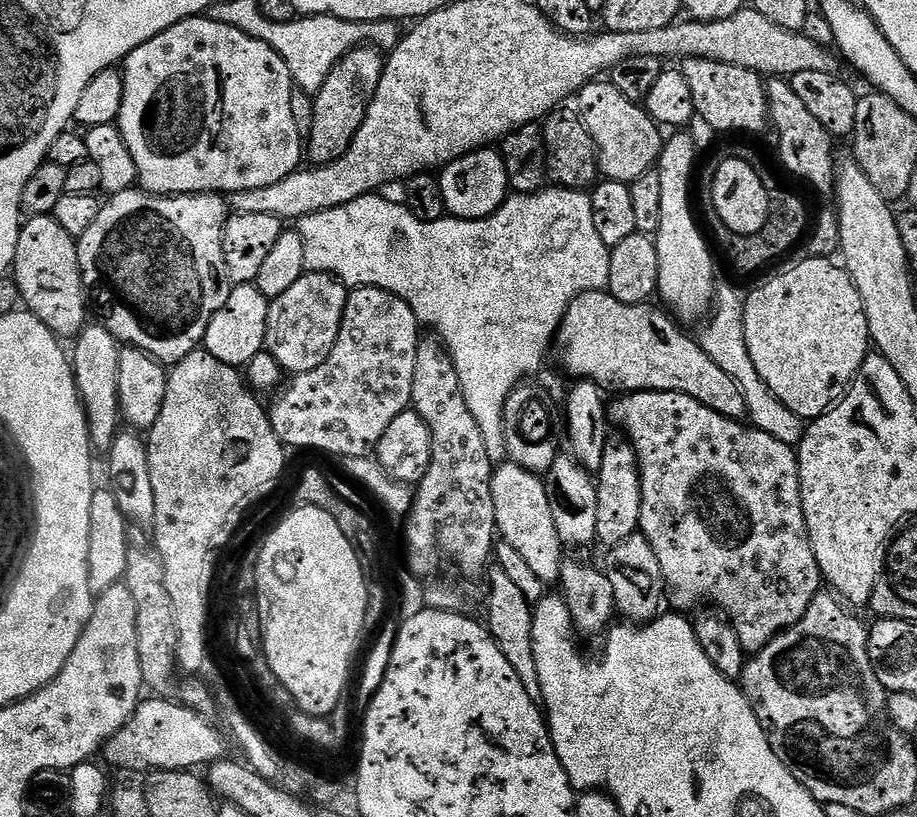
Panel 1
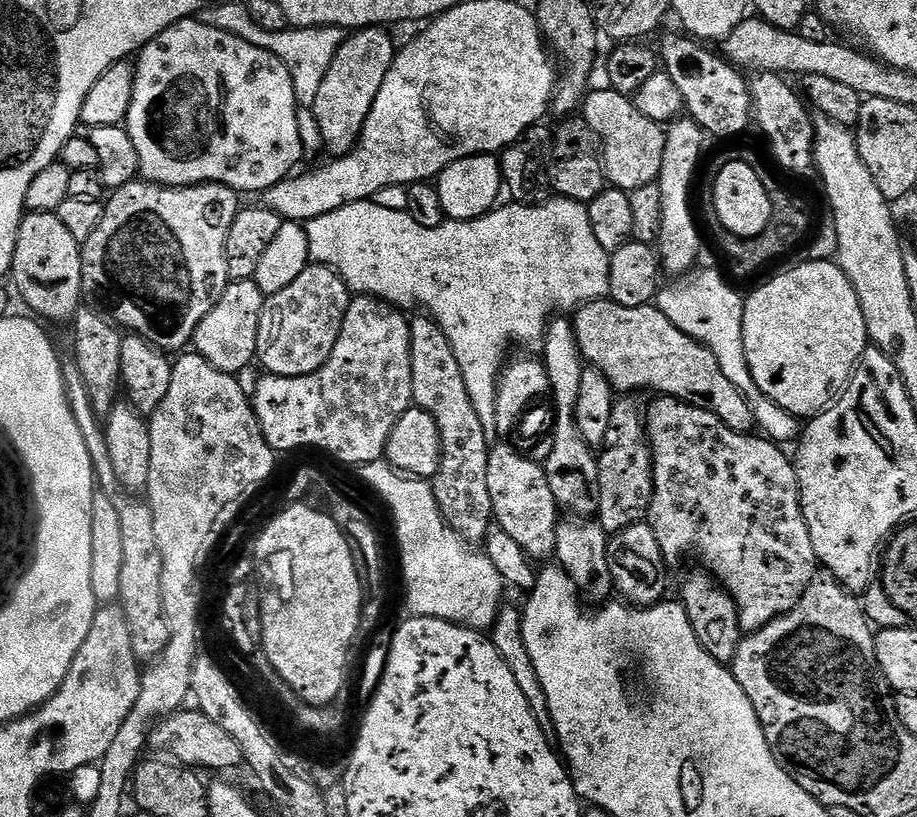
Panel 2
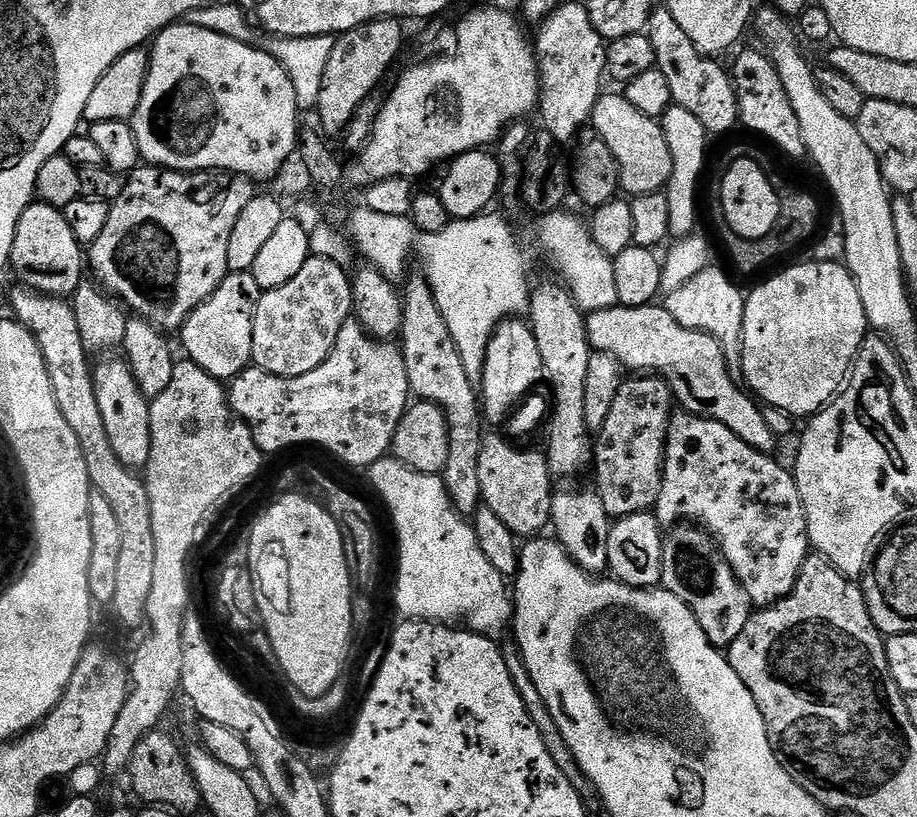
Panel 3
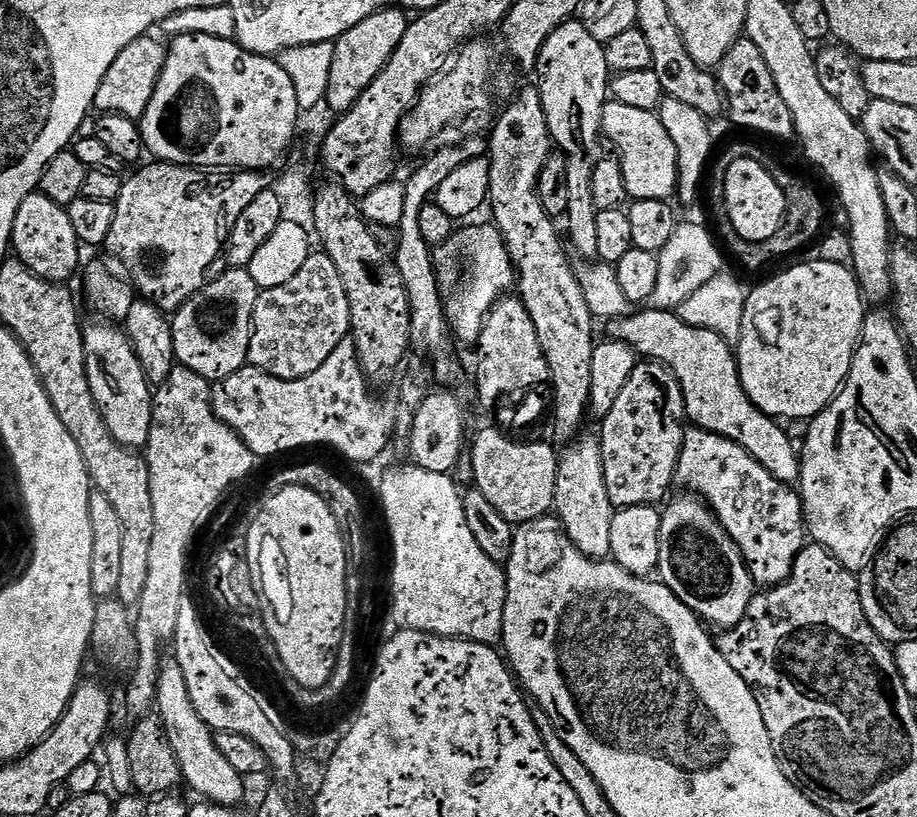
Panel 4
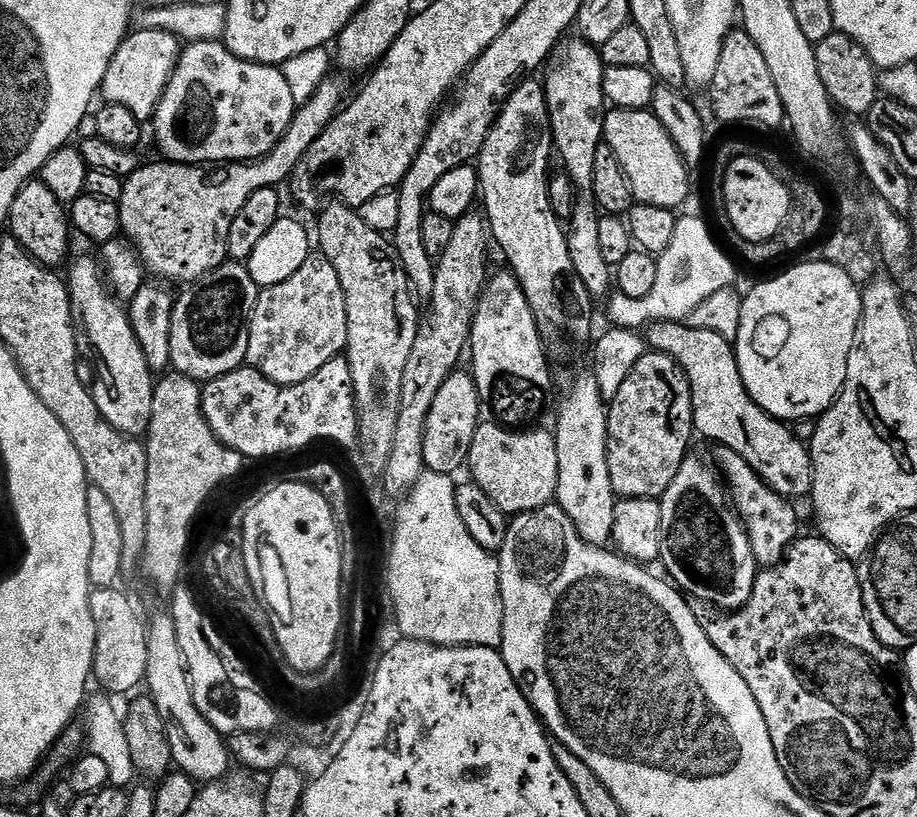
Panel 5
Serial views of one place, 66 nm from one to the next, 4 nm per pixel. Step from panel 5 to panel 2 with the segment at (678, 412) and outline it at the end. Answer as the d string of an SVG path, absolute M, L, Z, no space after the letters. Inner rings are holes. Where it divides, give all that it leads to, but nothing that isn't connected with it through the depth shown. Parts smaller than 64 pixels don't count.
M624 394L613 403L610 426L604 445L598 449L598 490L595 519L604 531L615 534L626 526L641 523L652 501L652 448L648 445L646 412L632 394Z

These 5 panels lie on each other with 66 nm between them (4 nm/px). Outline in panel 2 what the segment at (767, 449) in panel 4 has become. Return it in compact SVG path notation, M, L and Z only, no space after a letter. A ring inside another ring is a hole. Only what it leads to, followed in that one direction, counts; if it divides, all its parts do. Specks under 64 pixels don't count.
M605 298L591 300L588 304L577 307L575 312L574 327L581 357L591 367L600 368L617 393L636 394L639 393L639 388L653 388L653 393L672 396L690 406L710 410L710 414L726 422L730 430L747 433L753 431L750 406L746 398L742 398L738 386L733 386L726 379L726 374L722 374L718 358L714 358L714 354L710 354L710 350L706 350L706 346L702 346L694 338L682 334L682 330L678 330L678 326L674 326L674 322L670 322L670 318L666 318L666 314L662 314L659 307L627 308L616 304L611 298Z

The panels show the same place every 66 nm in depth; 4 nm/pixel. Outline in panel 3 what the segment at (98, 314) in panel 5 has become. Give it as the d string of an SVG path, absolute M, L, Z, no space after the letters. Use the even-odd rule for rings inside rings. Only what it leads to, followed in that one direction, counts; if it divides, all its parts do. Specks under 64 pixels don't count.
M104 358L99 365L95 365L92 373L92 381L96 387L96 397L98 398L98 410L102 410L102 423L106 426L106 434L110 438L111 444L114 446L114 454L118 454L127 468L133 470L147 469L148 459L150 458L150 400L149 397L142 394L142 390L138 386L138 382L134 378L134 374L130 370L128 361L123 358L117 360L108 360L112 358Z

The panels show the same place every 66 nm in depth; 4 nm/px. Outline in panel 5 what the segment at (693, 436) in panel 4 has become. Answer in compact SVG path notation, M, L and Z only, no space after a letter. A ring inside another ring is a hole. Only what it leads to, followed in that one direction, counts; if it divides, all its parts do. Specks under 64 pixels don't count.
M717 447L715 451L715 467L726 485L726 491L736 515L744 524L757 565L779 564L787 554L788 548L798 538L799 532L796 531L800 528L800 520L796 517L797 505L785 496L780 496L774 490L770 490L770 486L762 482L762 478L753 470L750 462L746 462L746 458L738 458L734 450Z

